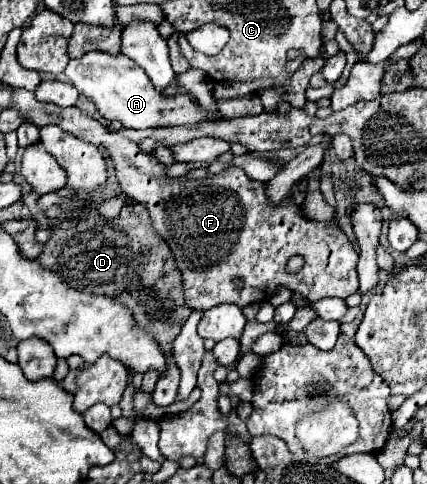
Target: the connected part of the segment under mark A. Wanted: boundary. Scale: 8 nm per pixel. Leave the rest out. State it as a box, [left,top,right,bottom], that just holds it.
[64,50,222,130]

